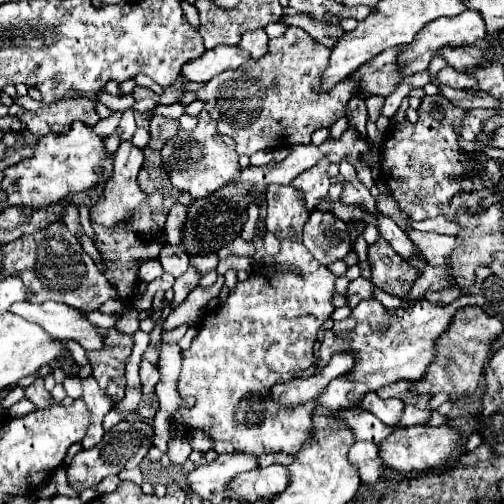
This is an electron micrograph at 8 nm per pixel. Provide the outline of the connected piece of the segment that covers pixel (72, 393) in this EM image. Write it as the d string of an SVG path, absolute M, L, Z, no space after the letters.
M78 376L76 378L66 378L64 388L66 388L66 394L70 398L80 398L82 396L82 380Z

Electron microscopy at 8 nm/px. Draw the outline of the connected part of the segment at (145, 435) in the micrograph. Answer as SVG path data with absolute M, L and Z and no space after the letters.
M146 420L118 422L110 432L104 434L98 446L94 446L92 450L82 450L72 458L68 466L68 482L70 486L76 486L76 490L96 488L100 480L110 474L118 474L124 468L136 468L152 446L154 446L154 428L150 422Z

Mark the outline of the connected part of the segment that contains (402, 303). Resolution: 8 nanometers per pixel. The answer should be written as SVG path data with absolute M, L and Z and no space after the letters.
M376 290L376 298L378 298L378 300L382 302L382 306L386 306L386 308L408 308L408 306L410 306L408 300L394 298L394 296L384 294L384 292L380 292L380 290Z

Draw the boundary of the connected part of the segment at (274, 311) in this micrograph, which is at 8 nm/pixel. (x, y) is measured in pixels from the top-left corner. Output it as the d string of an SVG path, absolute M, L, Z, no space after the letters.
M280 240L280 252L274 256L272 264L266 264L254 270L246 282L238 282L238 286L228 294L220 308L202 316L198 324L198 334L192 340L192 346L182 352L182 372L178 378L178 394L180 398L194 398L192 408L180 408L174 414L174 420L184 420L190 428L206 432L212 440L228 440L236 450L244 450L250 454L298 454L304 446L312 442L314 432L314 410L318 406L318 398L300 404L282 408L272 398L272 386L286 382L300 372L314 368L312 344L316 340L316 330L328 320L334 312L334 282L336 276L320 264L302 242Z

